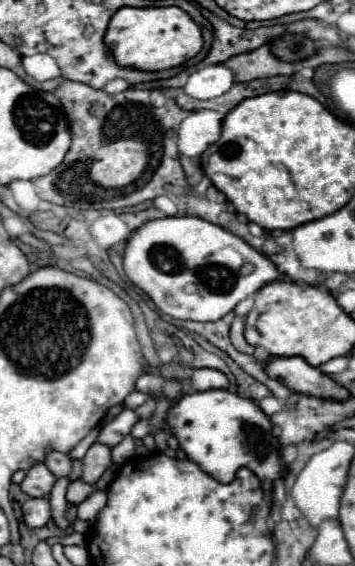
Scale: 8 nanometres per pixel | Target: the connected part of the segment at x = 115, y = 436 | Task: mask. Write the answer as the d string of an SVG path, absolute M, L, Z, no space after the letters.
M124 409L120 415L116 415L112 421L108 421L108 423L100 429L98 443L108 445L108 447L118 445L118 443L130 433L130 429L134 427L136 421L138 421L136 413L134 413L132 409Z

